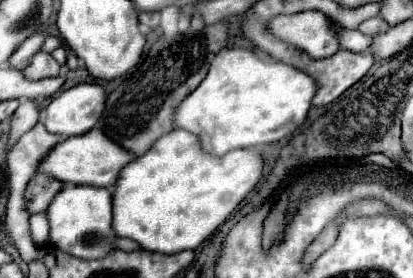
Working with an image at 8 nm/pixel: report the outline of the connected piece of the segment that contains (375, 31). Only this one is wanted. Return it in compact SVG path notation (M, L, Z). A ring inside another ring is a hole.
M380 16L370 18L370 20L366 20L366 22L362 22L362 24L358 26L358 30L360 30L362 34L366 34L366 36L378 36L378 34L386 32L388 28L390 28L390 26L388 26Z

